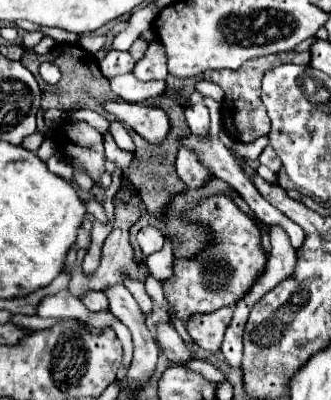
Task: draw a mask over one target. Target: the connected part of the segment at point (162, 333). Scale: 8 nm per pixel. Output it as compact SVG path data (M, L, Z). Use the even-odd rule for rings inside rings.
M158 323L156 325L156 341L158 341L162 353L170 361L188 361L194 357L194 353L180 339L180 335L176 333L172 323Z

